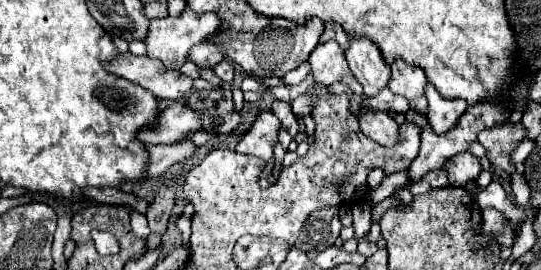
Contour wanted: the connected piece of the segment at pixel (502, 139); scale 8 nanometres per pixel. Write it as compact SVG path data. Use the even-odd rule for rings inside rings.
M501 125L493 129L485 129L479 135L479 143L487 149L487 157L493 167L505 171L507 175L515 171L515 165L509 161L509 153L523 141L525 129L517 125Z

